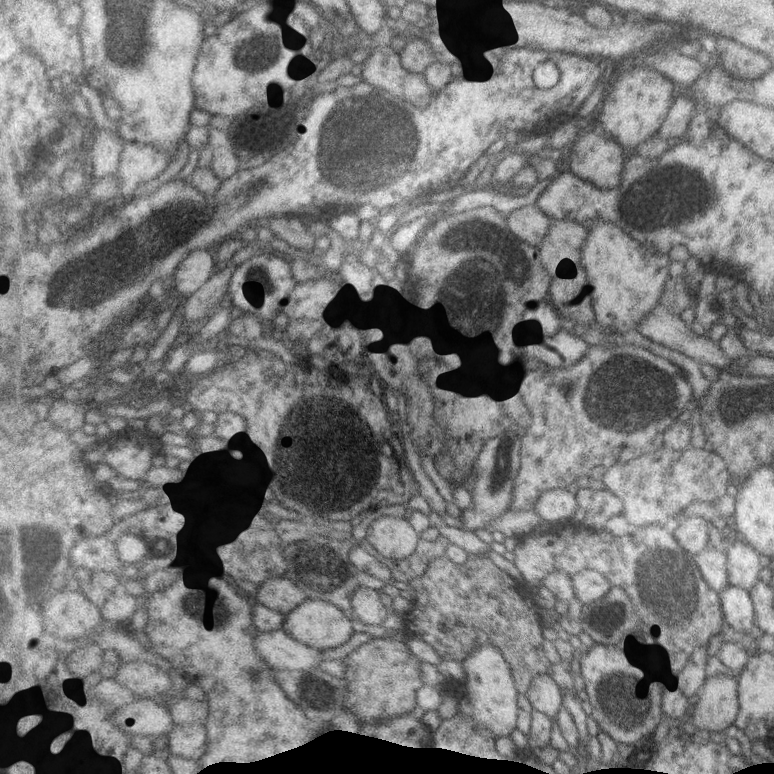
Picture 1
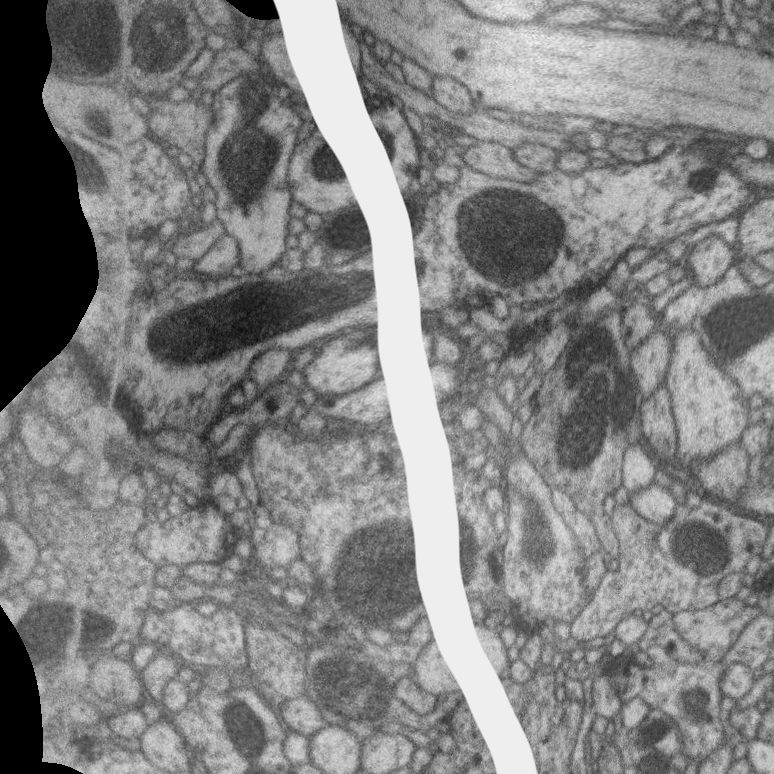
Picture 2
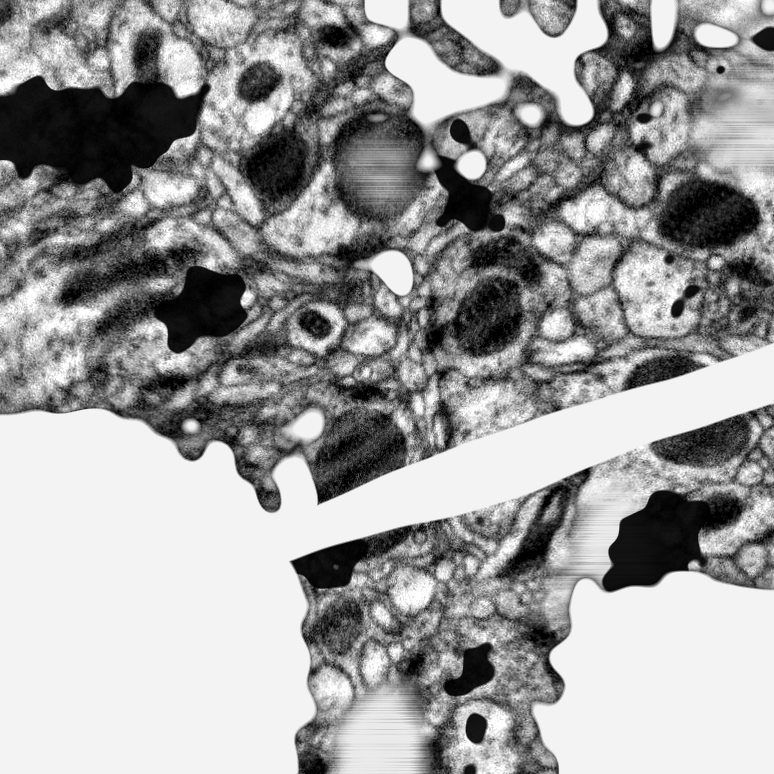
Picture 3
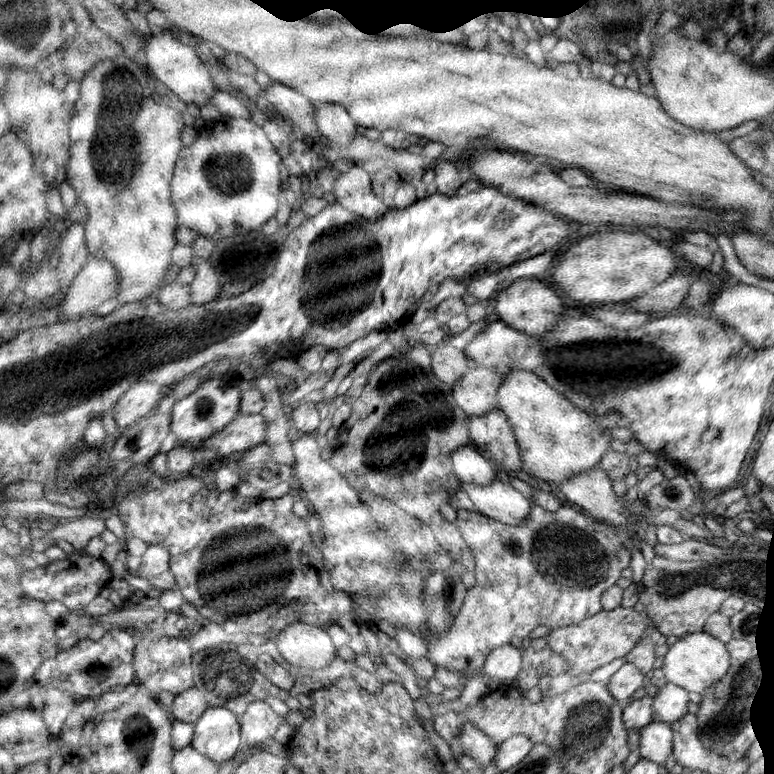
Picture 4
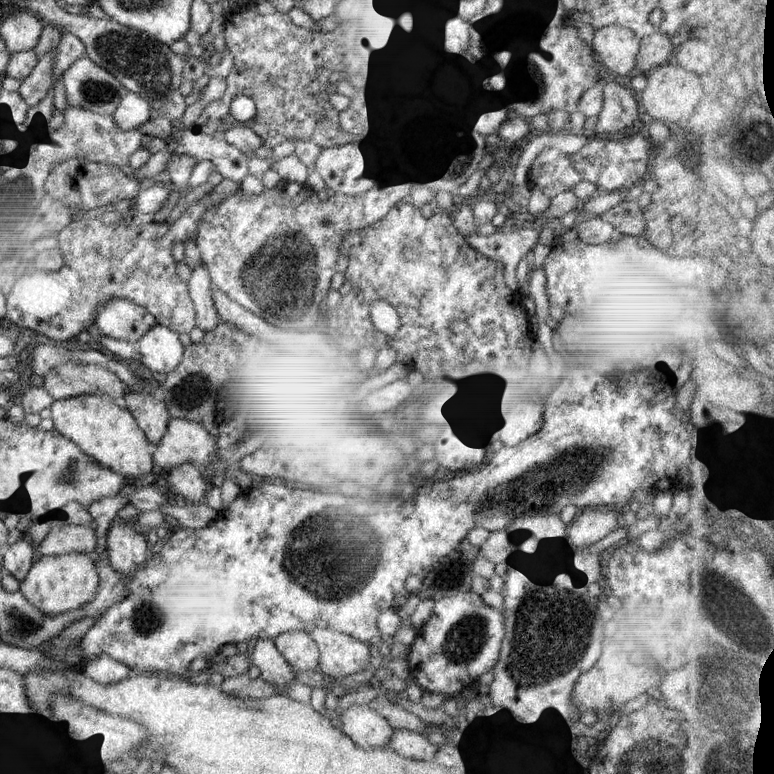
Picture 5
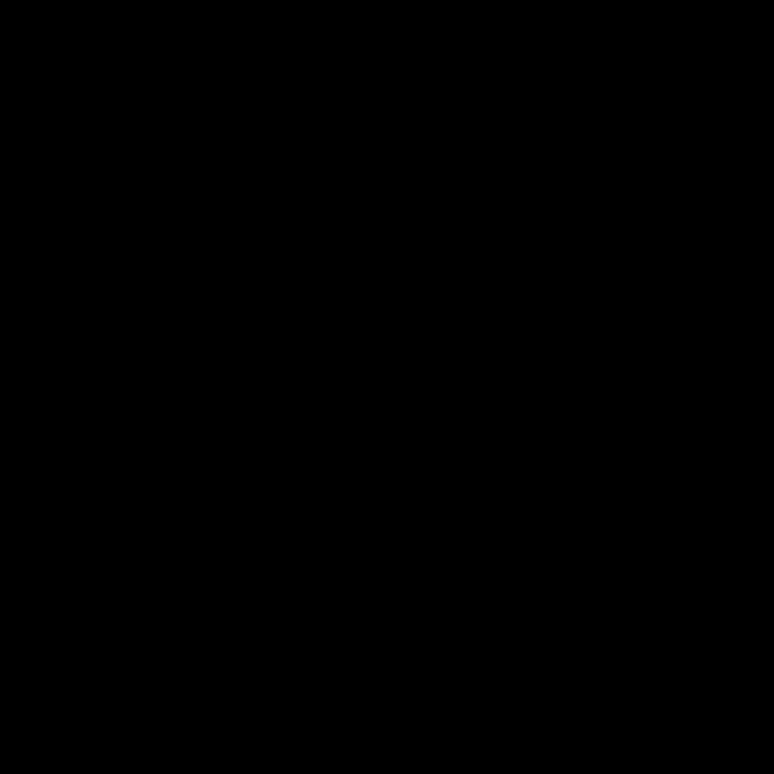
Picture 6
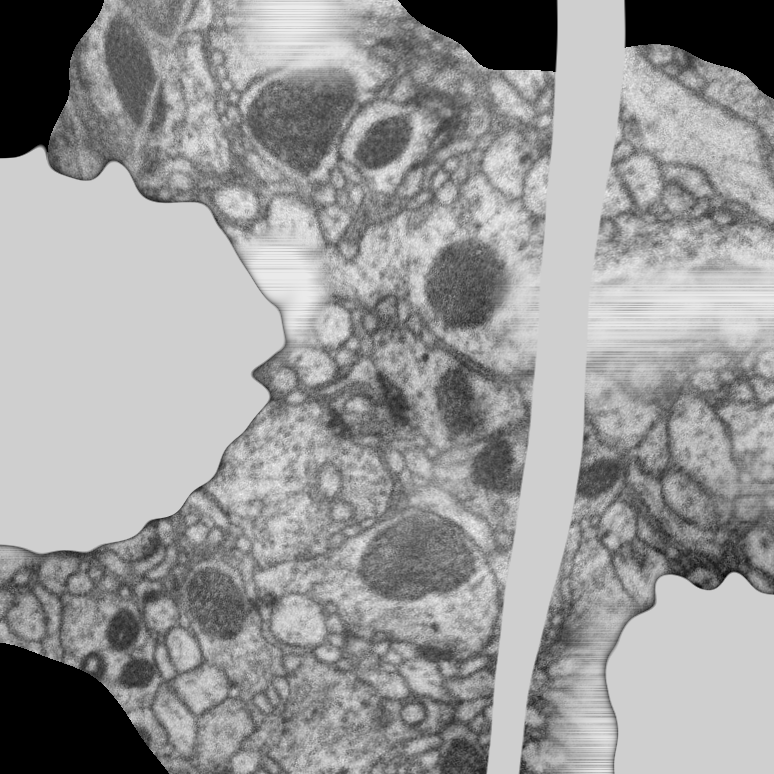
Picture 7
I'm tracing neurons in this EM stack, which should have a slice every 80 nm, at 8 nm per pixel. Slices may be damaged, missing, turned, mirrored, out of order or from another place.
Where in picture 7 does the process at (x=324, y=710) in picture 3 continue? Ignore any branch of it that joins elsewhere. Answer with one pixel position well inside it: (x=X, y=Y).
(x=185, y=653)

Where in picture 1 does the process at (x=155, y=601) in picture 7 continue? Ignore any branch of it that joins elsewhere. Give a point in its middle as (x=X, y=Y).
(x=283, y=593)

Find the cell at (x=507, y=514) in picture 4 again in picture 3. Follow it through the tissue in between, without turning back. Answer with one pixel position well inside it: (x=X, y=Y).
(x=579, y=350)

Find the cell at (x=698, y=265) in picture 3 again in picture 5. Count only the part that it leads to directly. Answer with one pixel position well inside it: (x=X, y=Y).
(x=103, y=429)

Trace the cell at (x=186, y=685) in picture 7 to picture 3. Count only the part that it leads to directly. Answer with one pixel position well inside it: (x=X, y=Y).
(x=376, y=662)

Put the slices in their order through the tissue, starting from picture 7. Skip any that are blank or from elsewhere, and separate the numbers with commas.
7, 5, 2, 4, 1, 3

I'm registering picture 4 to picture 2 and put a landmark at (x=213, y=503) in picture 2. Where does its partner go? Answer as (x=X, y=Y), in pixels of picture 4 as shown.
(x=87, y=544)

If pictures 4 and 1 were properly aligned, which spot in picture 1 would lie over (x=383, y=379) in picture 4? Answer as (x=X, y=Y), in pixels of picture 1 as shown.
(x=447, y=240)

